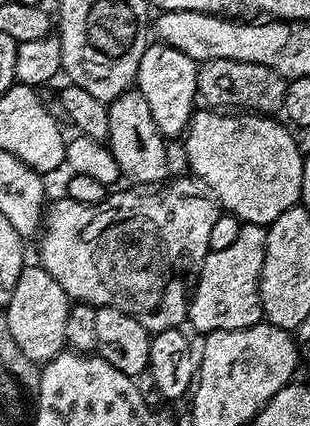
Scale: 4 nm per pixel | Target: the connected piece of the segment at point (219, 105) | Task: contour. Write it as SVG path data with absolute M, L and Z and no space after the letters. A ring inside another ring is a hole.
M213 59L204 61L198 66L197 75L197 97L203 101L208 110L227 111L230 105L236 105L236 110L254 113L256 115L275 115L282 110L285 103L285 91L287 90L288 78L277 75L269 67L261 67L261 63L237 63L229 59Z

